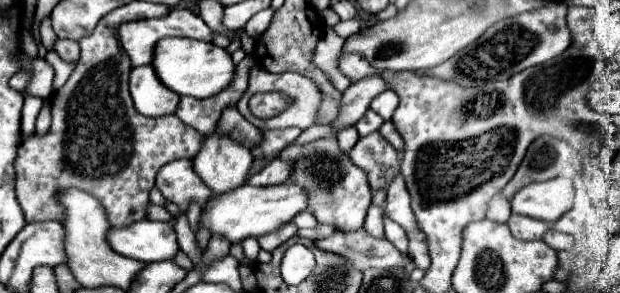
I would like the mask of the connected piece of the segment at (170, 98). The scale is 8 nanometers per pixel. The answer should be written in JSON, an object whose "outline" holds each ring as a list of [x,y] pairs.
{"outline":[[[137,66],[129,74],[129,92],[135,104],[135,110],[143,116],[157,118],[163,114],[173,114],[179,102],[179,96],[167,90],[151,70],[151,66]]]}

